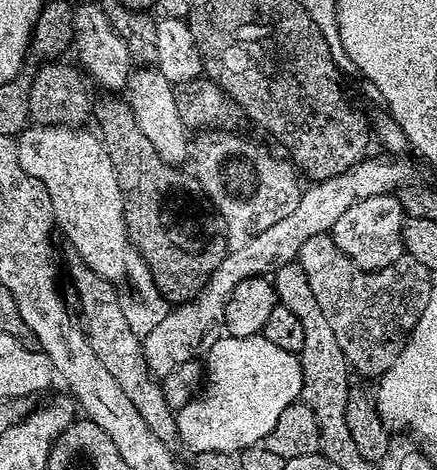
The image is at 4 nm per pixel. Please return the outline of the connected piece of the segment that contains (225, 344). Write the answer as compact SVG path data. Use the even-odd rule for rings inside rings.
M223 334L204 356L206 392L177 408L177 438L180 443L182 439L190 453L240 453L245 447L259 446L280 419L280 413L284 413L288 405L299 402L301 377L299 356L272 345L272 341L262 335L232 337Z

